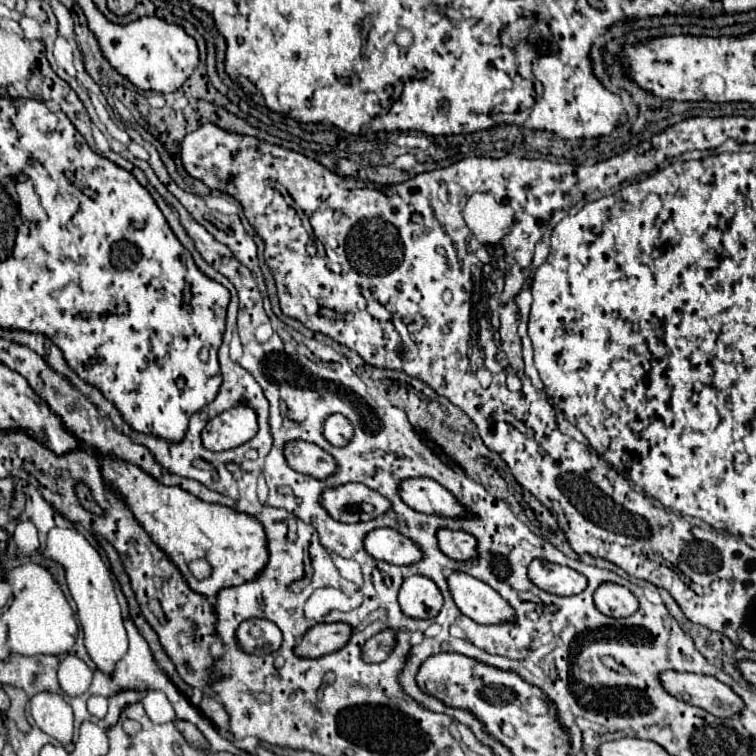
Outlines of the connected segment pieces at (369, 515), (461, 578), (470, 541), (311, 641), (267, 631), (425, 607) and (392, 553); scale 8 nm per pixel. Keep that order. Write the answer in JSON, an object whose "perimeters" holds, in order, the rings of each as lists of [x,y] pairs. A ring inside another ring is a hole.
{"perimeters":[[[[344,484],[340,488],[326,490],[322,494],[322,506],[328,510],[328,514],[334,520],[348,522],[348,524],[372,520],[392,510],[392,504],[388,498],[384,498],[382,494],[378,494],[376,490],[364,484]],[[368,504],[374,506],[374,512],[366,510]]],[[[454,572],[448,578],[452,598],[456,606],[478,624],[504,624],[516,620],[514,608],[488,584],[476,580],[474,576]]],[[[438,530],[438,544],[440,550],[452,560],[472,560],[476,556],[476,538],[462,532],[462,530]]],[[[332,622],[332,624],[316,624],[310,628],[300,644],[296,646],[296,654],[302,658],[320,658],[324,654],[336,652],[348,644],[352,636],[352,626],[344,622]]],[[[250,618],[250,620],[242,622],[236,632],[236,638],[238,638],[238,644],[242,650],[246,650],[248,654],[258,654],[258,656],[274,654],[282,644],[280,628],[276,624],[272,624],[270,620],[260,620],[260,618]],[[254,626],[258,626],[262,630],[260,636],[250,634],[250,630]]],[[[408,576],[404,578],[398,594],[400,608],[410,618],[434,618],[442,604],[442,592],[436,588],[434,580],[428,580],[428,576]]],[[[378,528],[372,530],[364,540],[366,552],[376,560],[384,560],[388,564],[410,566],[420,562],[420,546],[408,536],[400,534],[394,528]]]]}

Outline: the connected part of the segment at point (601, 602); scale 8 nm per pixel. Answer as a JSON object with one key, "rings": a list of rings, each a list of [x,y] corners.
{"rings":[[[600,584],[594,592],[596,608],[612,618],[626,618],[638,610],[636,596],[618,584]]]}

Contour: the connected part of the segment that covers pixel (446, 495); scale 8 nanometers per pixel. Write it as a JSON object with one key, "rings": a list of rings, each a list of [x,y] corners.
{"rings":[[[410,478],[400,484],[402,500],[416,512],[448,516],[448,518],[464,518],[472,516],[464,504],[460,504],[452,492],[444,486],[436,484],[430,478]]]}

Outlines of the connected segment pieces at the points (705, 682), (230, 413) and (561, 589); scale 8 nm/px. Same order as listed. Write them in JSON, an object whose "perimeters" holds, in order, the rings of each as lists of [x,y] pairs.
{"perimeters":[[[[662,672],[662,686],[688,704],[704,708],[718,718],[732,718],[744,710],[744,700],[732,688],[714,676],[700,676],[688,672]]],[[[246,402],[214,416],[202,430],[202,444],[210,451],[222,452],[236,448],[258,432],[258,414]]],[[[532,560],[528,568],[530,580],[544,592],[556,596],[574,596],[586,588],[586,576],[560,564],[552,564],[546,560]]]]}

